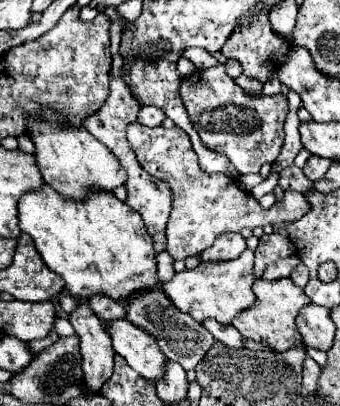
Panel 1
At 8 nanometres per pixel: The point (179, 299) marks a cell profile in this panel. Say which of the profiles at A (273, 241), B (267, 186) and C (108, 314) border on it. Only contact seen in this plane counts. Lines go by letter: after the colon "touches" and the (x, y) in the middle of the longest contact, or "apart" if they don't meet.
A: touches (253, 265)
B: apart
C: apart

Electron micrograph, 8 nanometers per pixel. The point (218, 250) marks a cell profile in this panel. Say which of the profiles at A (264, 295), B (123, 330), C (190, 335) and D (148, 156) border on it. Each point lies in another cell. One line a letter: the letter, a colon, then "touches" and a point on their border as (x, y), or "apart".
A: apart
B: apart
C: apart
D: touches (216, 238)

